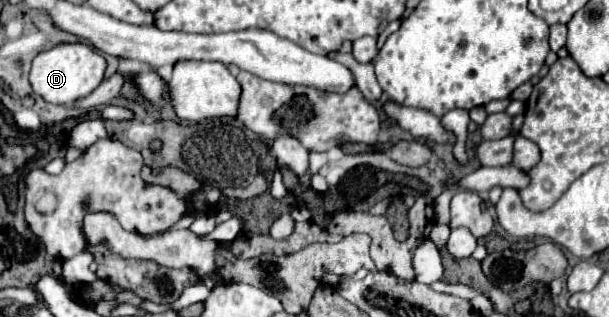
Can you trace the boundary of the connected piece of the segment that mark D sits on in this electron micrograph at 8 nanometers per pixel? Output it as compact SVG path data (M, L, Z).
M59 43L33 59L31 85L33 91L41 95L47 103L73 105L77 99L97 89L99 83L103 81L103 75L105 75L105 59L101 53L83 43Z

